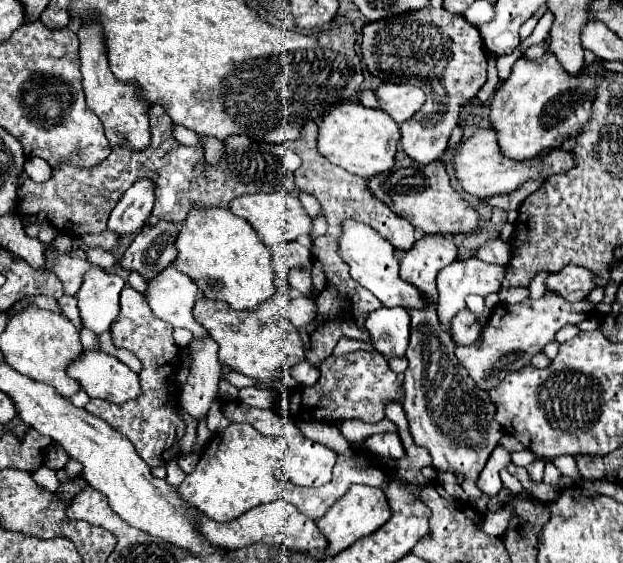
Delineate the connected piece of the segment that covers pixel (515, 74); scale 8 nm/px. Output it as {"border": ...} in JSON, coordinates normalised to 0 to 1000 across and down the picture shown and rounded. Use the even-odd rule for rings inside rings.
{"border":[[[875,71],[875,89],[878,89],[875,99],[862,103],[859,108],[849,108],[836,99],[823,115],[811,149],[798,156],[798,163],[788,178],[785,206],[788,206],[791,227],[801,234],[804,270],[823,284],[856,281],[878,263],[894,263],[894,256],[900,256],[900,249],[926,245],[926,234],[933,234],[933,227],[952,202],[952,142],[958,142],[961,131],[971,135],[971,128],[974,128],[974,121],[968,117],[968,107],[958,103],[952,114],[936,117],[929,135],[913,135],[913,128],[907,128],[907,121],[900,121],[897,107],[888,99],[888,92],[881,89],[878,78],[881,78],[881,71]]]}

